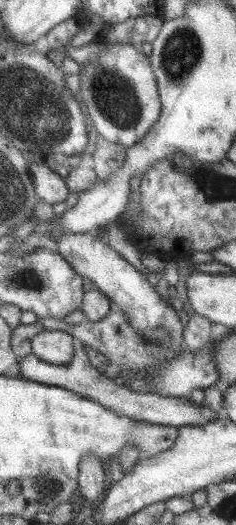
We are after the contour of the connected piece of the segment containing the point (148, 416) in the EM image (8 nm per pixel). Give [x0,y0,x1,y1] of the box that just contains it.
[21,339,220,428]

